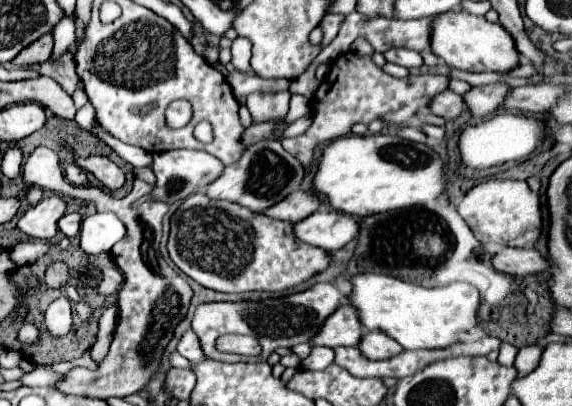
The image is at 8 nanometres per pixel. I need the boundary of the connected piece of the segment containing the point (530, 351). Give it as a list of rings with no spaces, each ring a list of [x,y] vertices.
[[[527,345],[523,349],[519,349],[517,353],[517,359],[515,359],[515,367],[517,367],[517,379],[529,375],[537,365],[539,365],[539,359],[541,359],[541,353],[543,349],[539,349],[537,345]]]

